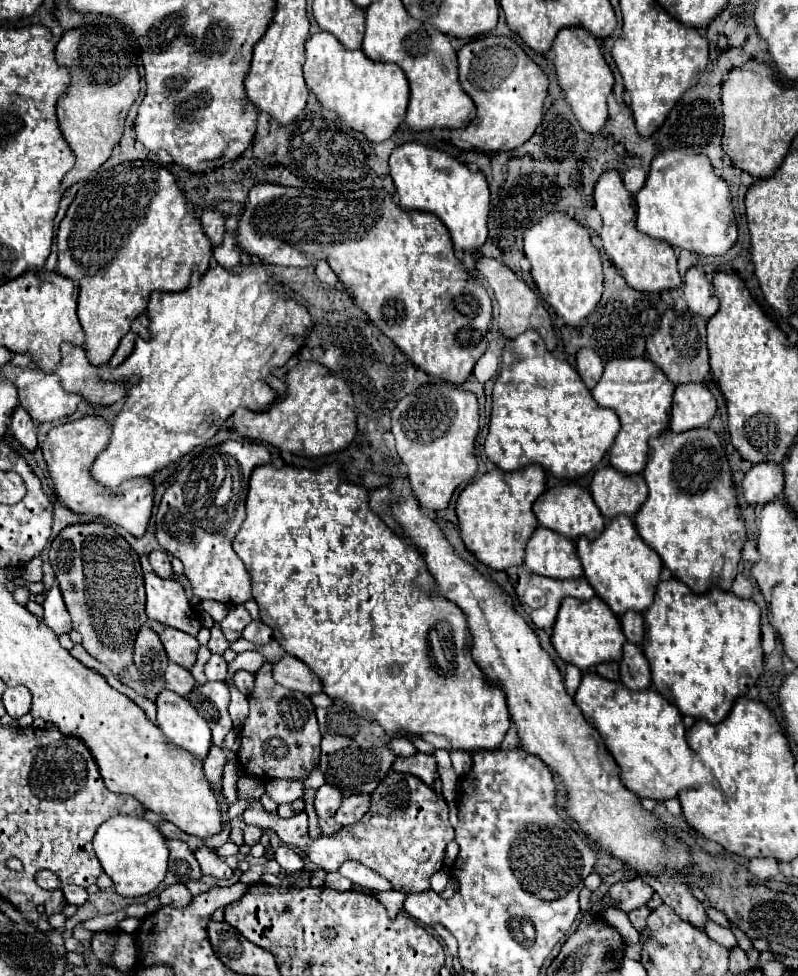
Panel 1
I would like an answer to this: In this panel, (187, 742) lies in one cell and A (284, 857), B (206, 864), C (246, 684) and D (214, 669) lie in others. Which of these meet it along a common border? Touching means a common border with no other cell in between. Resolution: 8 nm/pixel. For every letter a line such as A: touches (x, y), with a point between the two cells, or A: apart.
A: apart
B: apart
C: apart
D: apart

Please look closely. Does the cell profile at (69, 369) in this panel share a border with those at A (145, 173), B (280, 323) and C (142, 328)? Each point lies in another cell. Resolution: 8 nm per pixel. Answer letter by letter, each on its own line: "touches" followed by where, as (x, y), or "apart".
A: touches (88, 358)
B: touches (115, 381)
C: apart

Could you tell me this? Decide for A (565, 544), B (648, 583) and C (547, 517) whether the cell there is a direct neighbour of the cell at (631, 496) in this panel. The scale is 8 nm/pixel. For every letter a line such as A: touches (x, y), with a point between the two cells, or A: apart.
A: apart
B: touches (621, 514)
C: touches (597, 506)

